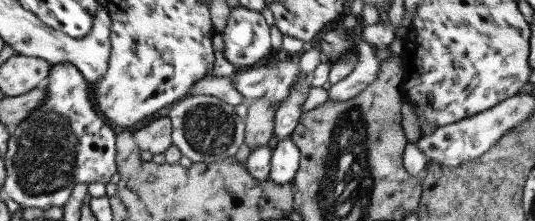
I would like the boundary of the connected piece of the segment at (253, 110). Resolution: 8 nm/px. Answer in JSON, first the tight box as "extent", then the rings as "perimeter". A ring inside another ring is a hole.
{"extent":[244,97,276,151],"perimeter":[[[259,97],[253,99],[248,106],[244,143],[251,151],[257,147],[268,146],[274,135],[276,110]]]}

